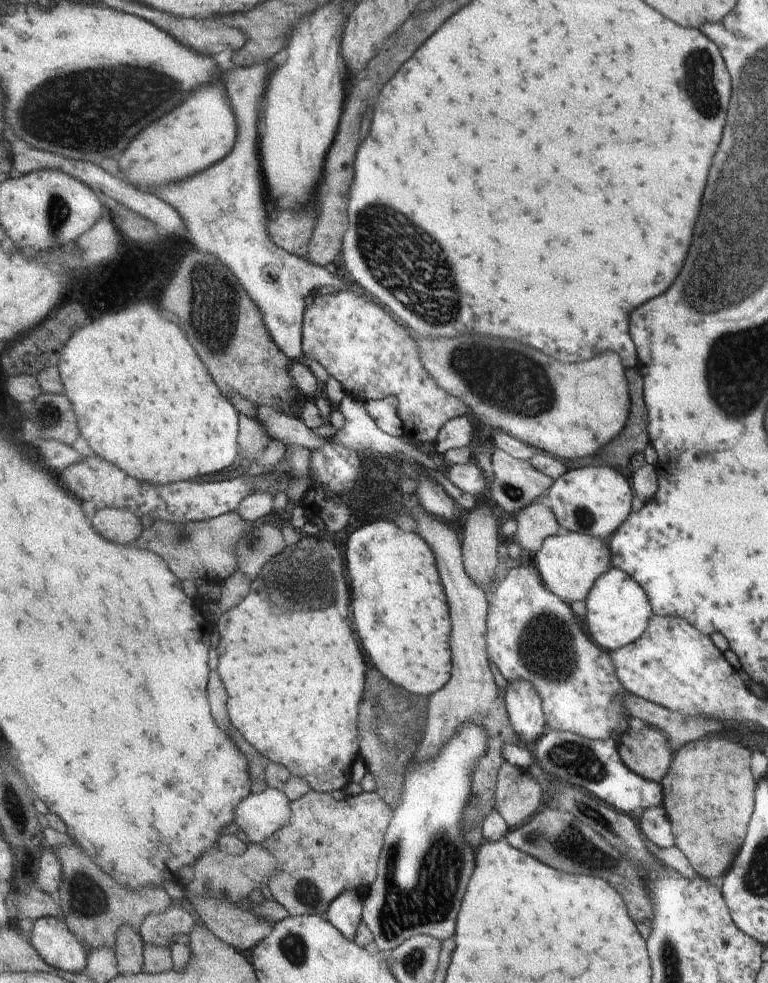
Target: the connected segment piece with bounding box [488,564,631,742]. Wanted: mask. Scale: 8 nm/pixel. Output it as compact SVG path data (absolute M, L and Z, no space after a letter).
M520 564L504 572L503 578L497 580L493 590L488 593L490 660L498 666L510 683L527 681L537 689L546 713L547 726L553 731L569 731L600 741L615 737L613 740L618 742L619 736L631 730L627 708L623 702L626 694L631 692L617 676L616 664L609 651L593 640L589 632L583 630L573 608L545 584L536 565L522 566Z

